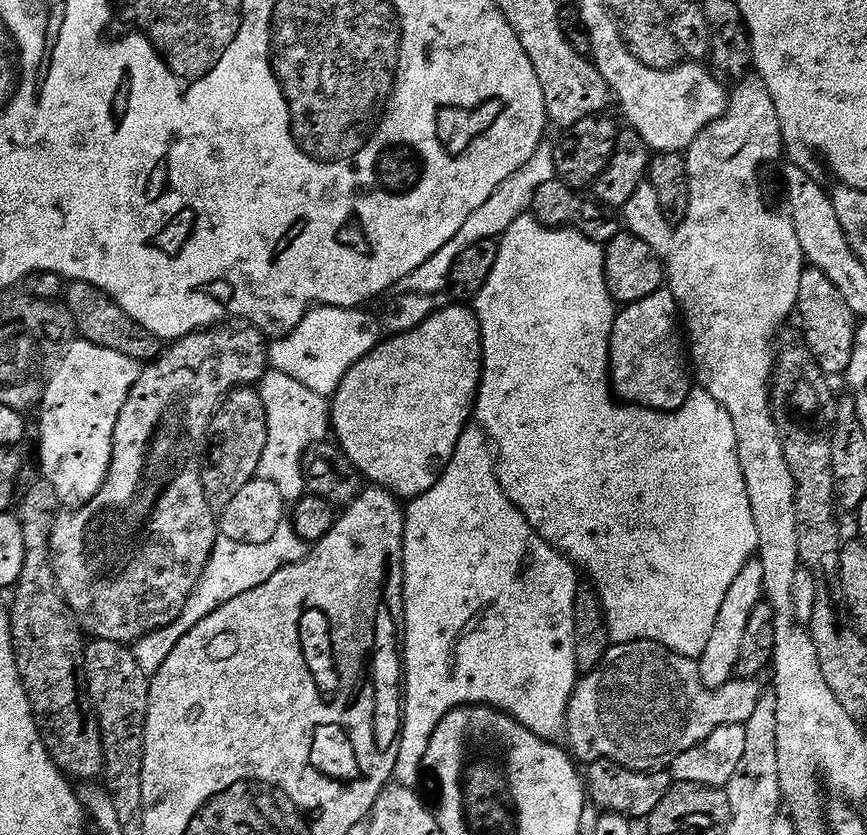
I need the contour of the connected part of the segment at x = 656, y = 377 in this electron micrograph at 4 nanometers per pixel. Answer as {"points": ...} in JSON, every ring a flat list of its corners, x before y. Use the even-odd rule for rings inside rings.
{"points":[[666,286,632,304,625,305,617,313,616,320,612,324,608,360,610,387,619,401,656,411,676,411,691,396,692,382,689,369,688,372,686,370,688,362,680,335,679,316,676,300]]}

